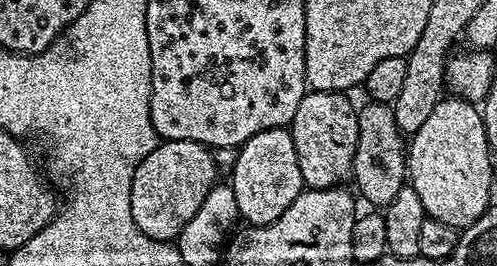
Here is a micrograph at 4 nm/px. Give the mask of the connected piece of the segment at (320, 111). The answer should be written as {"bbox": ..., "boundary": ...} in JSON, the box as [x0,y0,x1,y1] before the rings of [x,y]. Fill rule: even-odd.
{"bbox":[289,91,359,188],"boundary":[[[306,91],[299,110],[295,110],[289,133],[295,142],[295,158],[299,158],[299,174],[303,174],[305,188],[335,188],[344,185],[352,177],[355,162],[355,146],[359,142],[359,122],[357,108],[349,101],[350,97],[343,92]]]}

